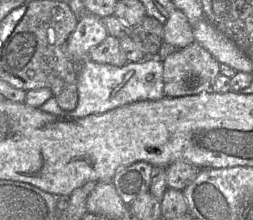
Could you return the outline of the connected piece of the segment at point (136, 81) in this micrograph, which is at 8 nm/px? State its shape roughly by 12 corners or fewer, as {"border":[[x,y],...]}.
{"border":[[158,58],[122,67],[85,59],[70,112],[52,96],[39,108],[83,118],[165,98]]}

